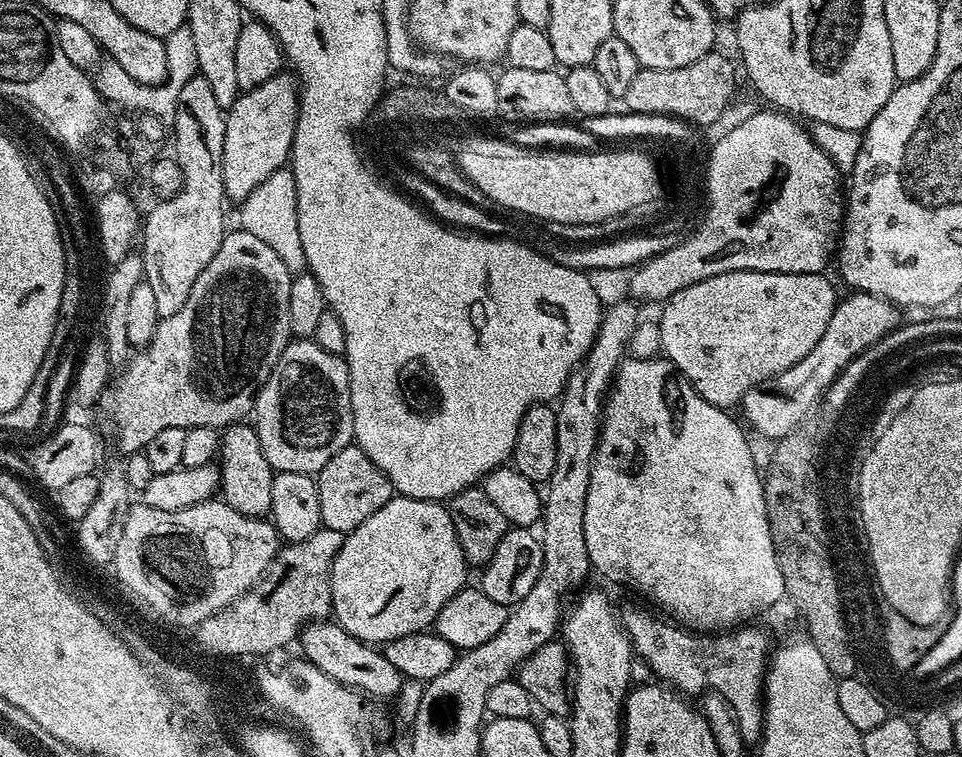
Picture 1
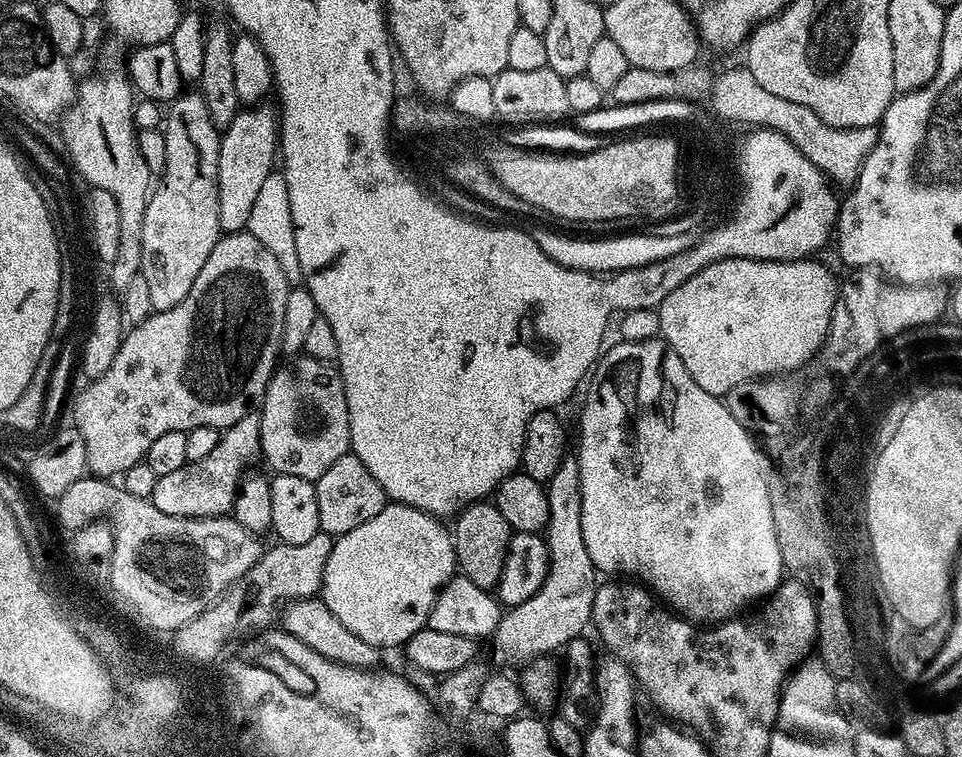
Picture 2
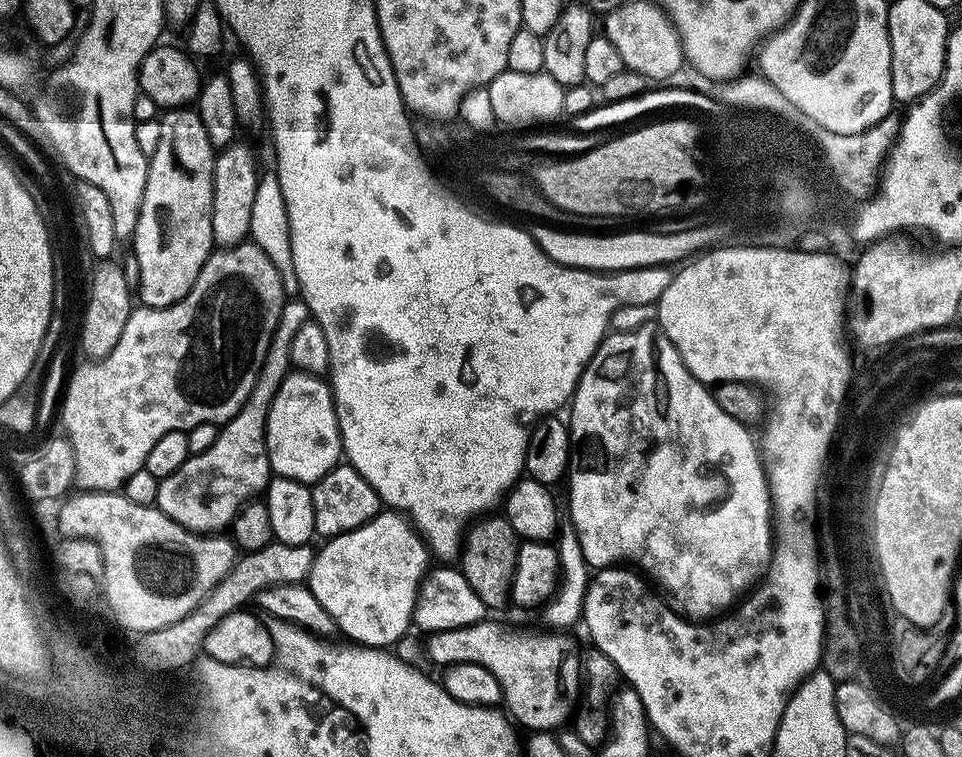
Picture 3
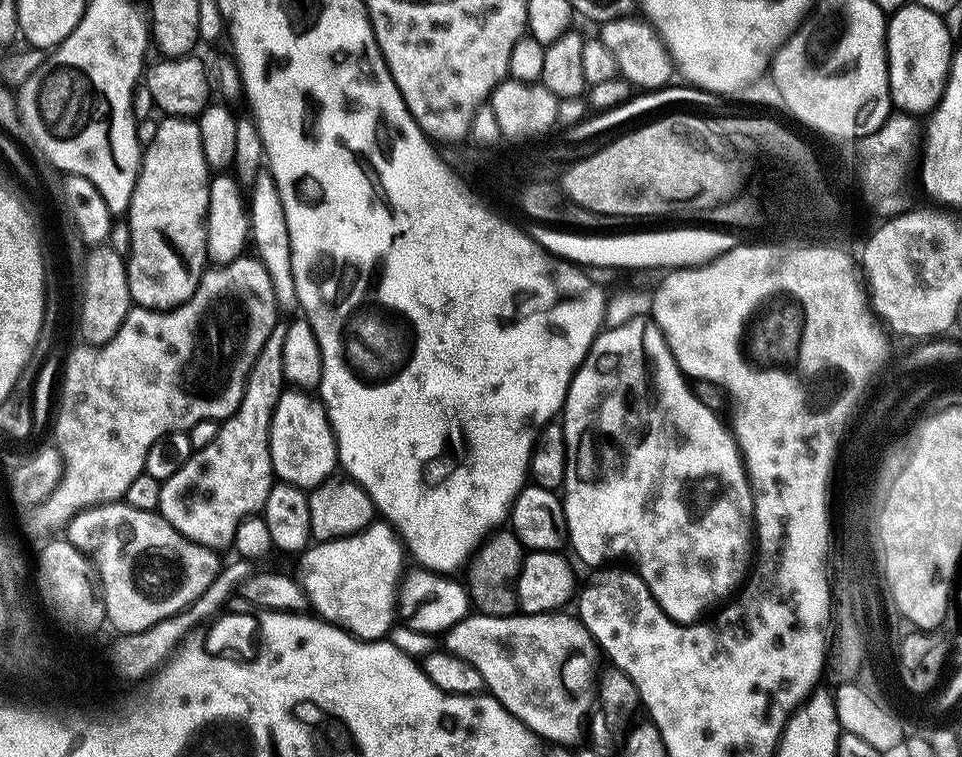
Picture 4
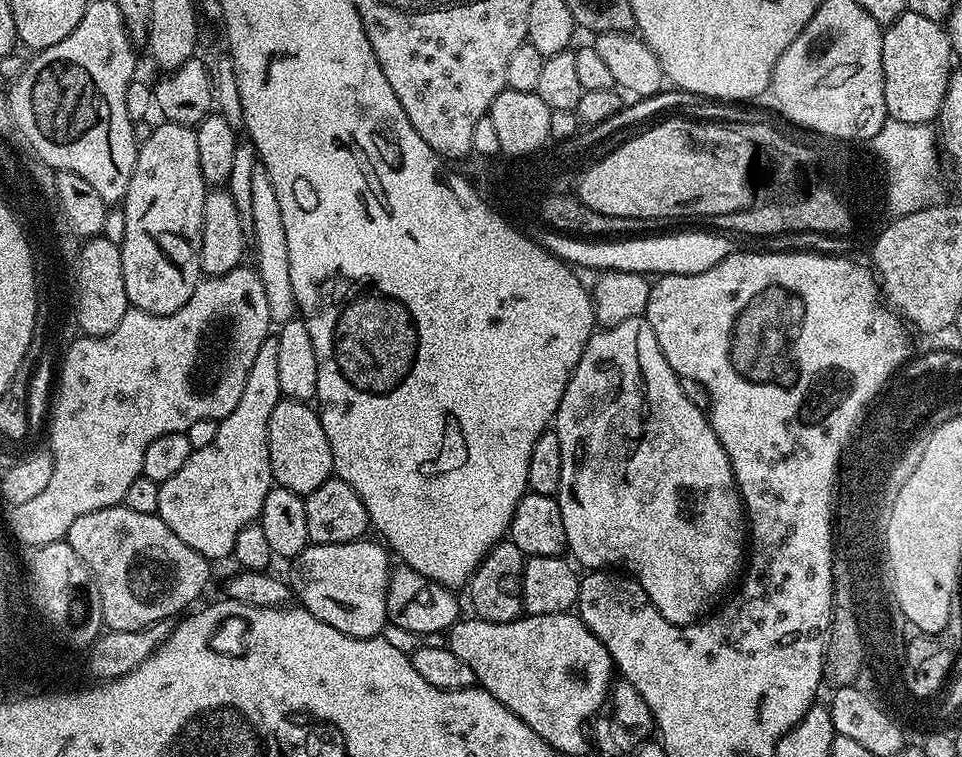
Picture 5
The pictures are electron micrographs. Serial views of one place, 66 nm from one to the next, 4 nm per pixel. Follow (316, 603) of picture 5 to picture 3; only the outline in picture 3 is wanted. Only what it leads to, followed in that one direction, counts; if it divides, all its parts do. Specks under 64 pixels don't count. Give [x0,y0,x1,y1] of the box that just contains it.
[306,510,430,649]

